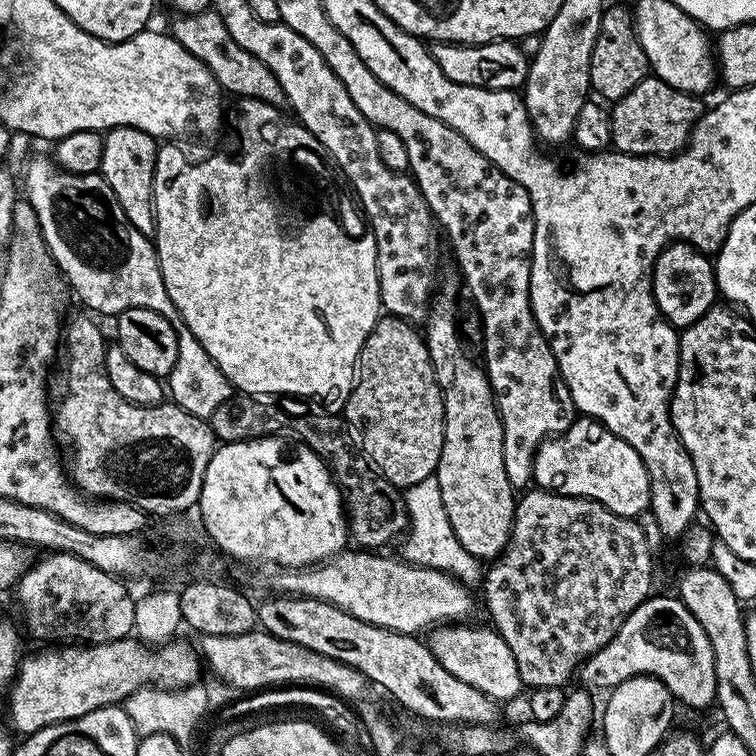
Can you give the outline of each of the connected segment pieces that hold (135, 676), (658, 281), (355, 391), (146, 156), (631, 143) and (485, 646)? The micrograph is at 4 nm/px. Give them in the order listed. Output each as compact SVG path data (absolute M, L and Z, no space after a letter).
M125 638L122 640L115 640L114 642L106 642L105 644L94 644L91 646L52 646L49 652L36 652L32 657L21 659L18 665L18 671L15 680L12 682L12 687L6 697L6 703L8 703L8 716L12 719L11 727L17 728L20 734L31 734L42 730L46 726L51 724L61 724L64 720L77 720L82 718L86 714L90 714L94 710L99 708L107 708L109 706L119 705L121 702L128 699L129 696L133 696L140 688L146 688L149 686L155 686L158 688L166 688L169 690L175 690L178 688L190 688L197 683L196 680L200 676L200 668L202 672L202 660L198 655L197 649L192 648L188 644L176 644L177 642L169 642L166 644L159 645L153 650L149 645L141 642L136 638Z
M677 241L665 247L656 259L652 292L664 319L674 328L683 330L715 305L718 298L715 267L705 253L697 251L691 244Z
M381 315L362 346L356 383L342 406L342 412L347 427L356 428L360 435L359 447L363 455L368 457L380 475L397 488L407 490L435 473L444 437L444 395L438 386L428 347L424 345L424 337L417 325L399 320L397 316Z
M110 128L103 133L104 145L100 159L100 175L114 190L114 198L118 198L118 206L122 206L122 214L128 223L137 228L143 236L151 237L156 230L156 215L152 209L152 187L154 186L154 166L156 165L157 137L146 134L137 128Z
M655 74L645 76L630 94L611 105L611 147L631 156L674 156L692 137L692 127L701 115L701 101L683 92Z
M449 622L431 629L426 643L428 649L454 674L454 678L462 678L474 690L486 694L491 700L503 702L512 700L522 692L518 662L514 662L514 654L510 654L510 646L496 632L495 628L485 626L479 628L473 622Z

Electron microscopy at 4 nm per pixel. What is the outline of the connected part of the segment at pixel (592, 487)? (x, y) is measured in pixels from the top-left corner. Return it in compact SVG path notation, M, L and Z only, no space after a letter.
M577 418L565 432L558 436L549 436L541 442L534 458L532 479L535 487L546 492L557 492L563 496L585 496L602 502L619 516L636 518L639 517L639 512L647 513L650 508L650 478L642 458L638 458L634 446L615 436L599 420L591 418Z

